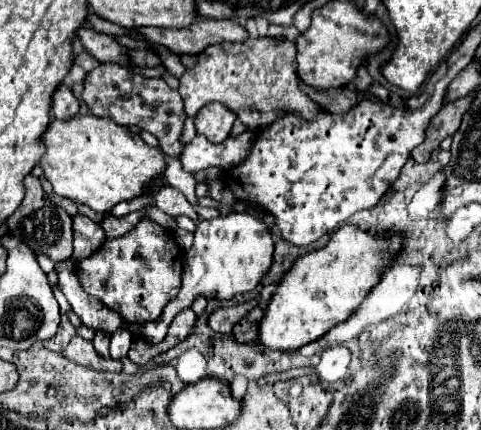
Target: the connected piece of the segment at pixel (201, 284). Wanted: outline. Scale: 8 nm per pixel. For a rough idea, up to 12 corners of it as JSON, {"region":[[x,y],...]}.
{"region":[[235,212],[199,220],[181,292],[129,328],[159,344],[197,296],[231,300],[267,274],[273,238]]}

